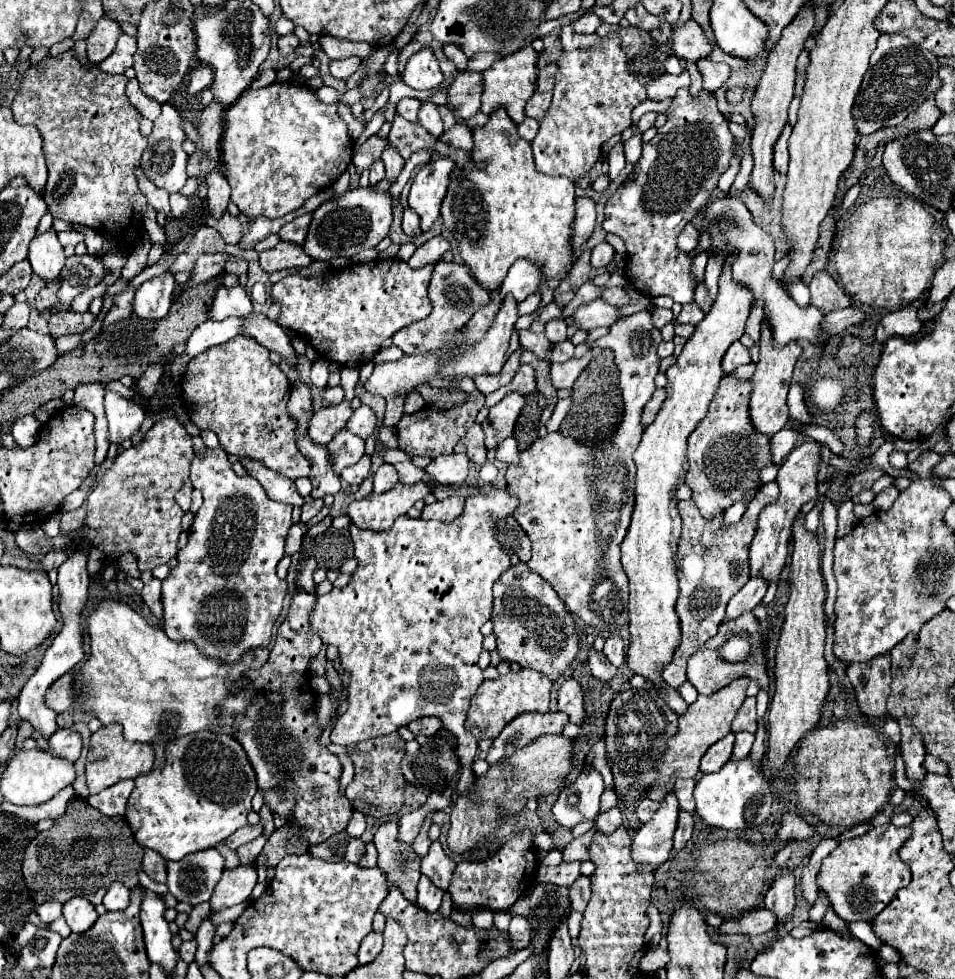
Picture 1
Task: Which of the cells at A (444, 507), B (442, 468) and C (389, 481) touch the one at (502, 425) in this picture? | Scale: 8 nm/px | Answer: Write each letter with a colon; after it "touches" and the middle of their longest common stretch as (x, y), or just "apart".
A: apart
B: apart
C: apart

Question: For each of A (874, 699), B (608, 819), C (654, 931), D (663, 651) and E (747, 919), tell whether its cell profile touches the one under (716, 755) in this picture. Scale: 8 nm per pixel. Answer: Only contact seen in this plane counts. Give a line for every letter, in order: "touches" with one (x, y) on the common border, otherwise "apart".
A: apart
B: apart
C: apart
D: apart
E: apart

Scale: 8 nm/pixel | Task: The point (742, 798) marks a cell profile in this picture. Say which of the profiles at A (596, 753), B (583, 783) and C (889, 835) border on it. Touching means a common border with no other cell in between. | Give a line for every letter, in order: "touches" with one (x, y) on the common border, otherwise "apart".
A: apart
B: apart
C: apart

